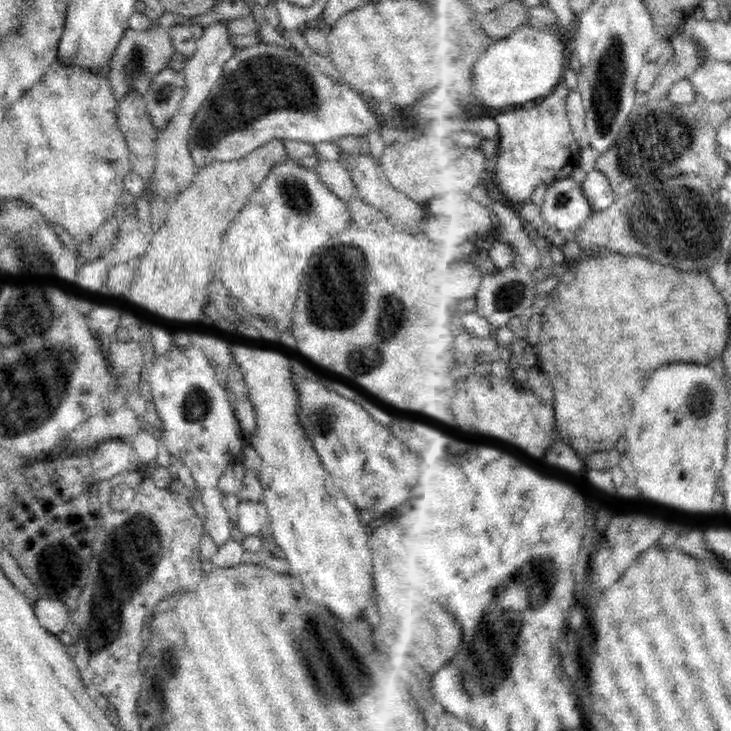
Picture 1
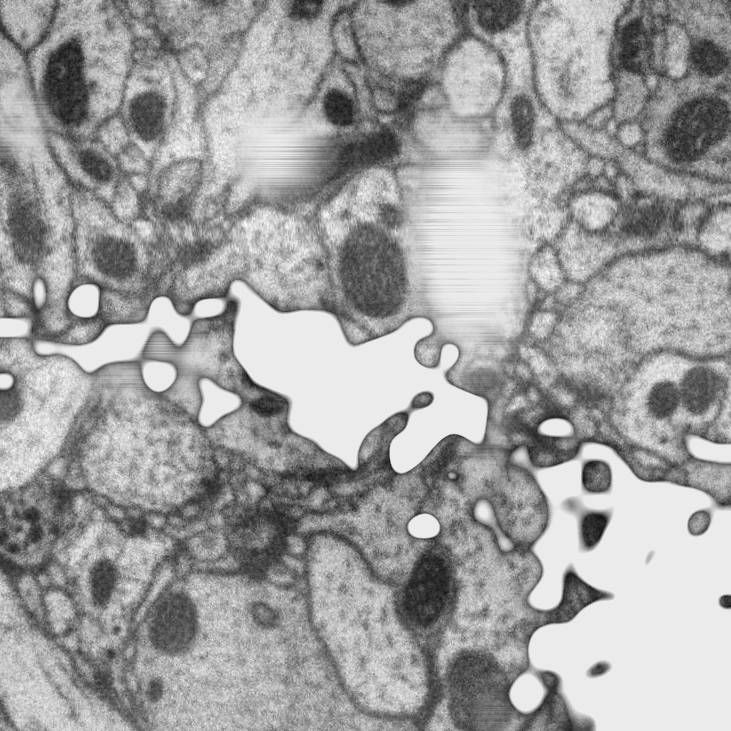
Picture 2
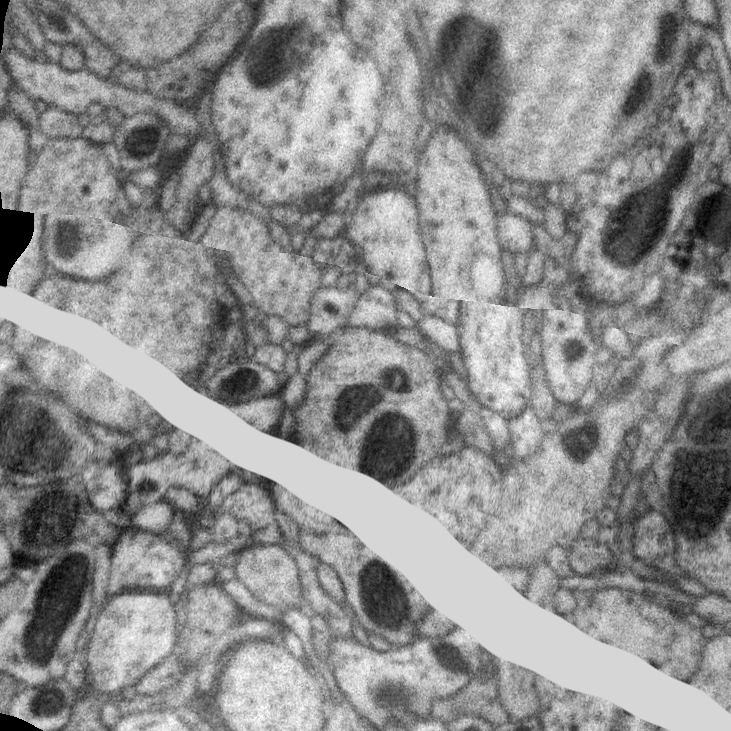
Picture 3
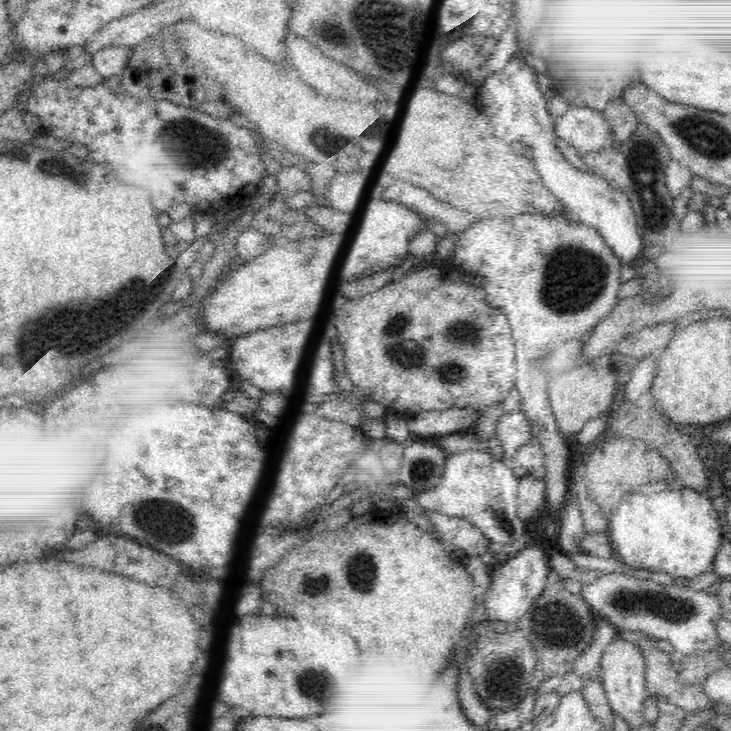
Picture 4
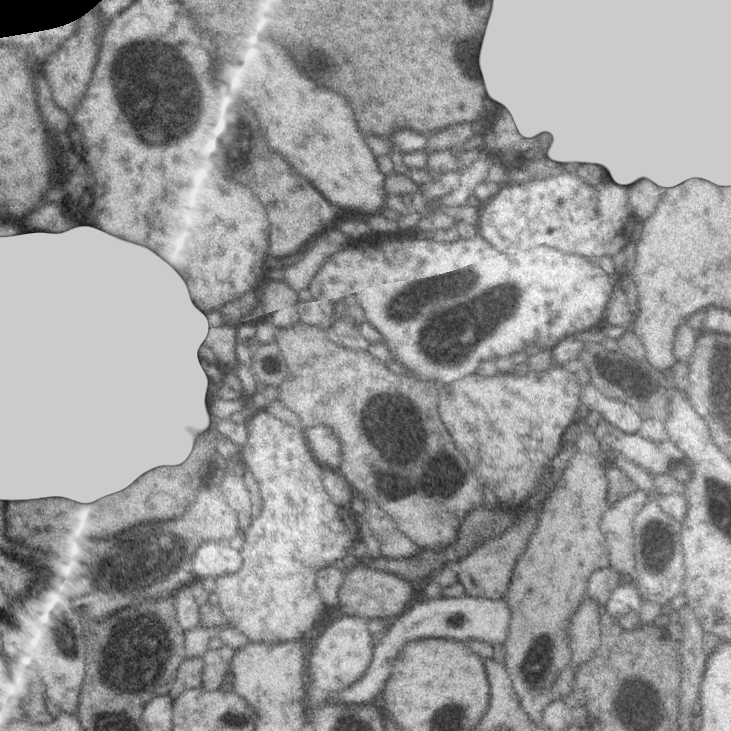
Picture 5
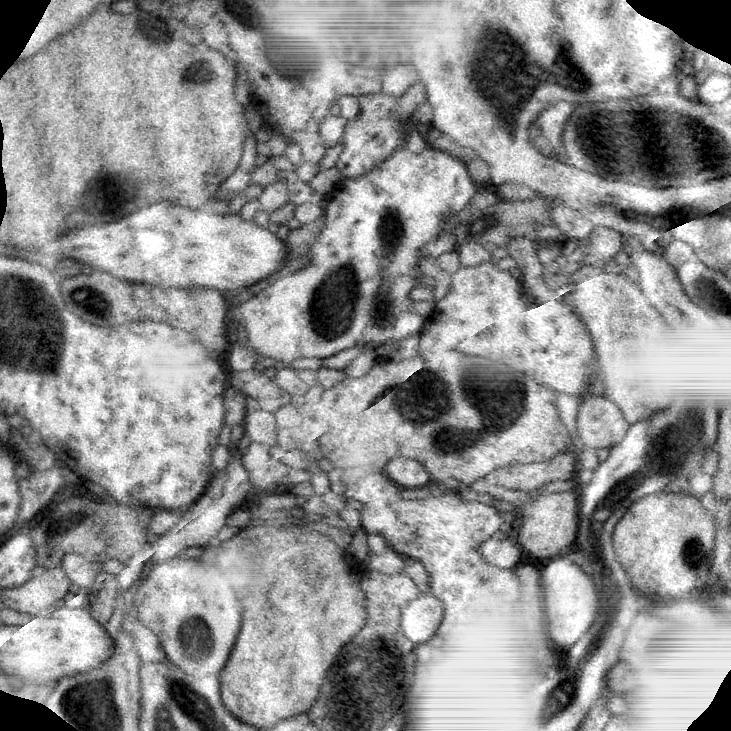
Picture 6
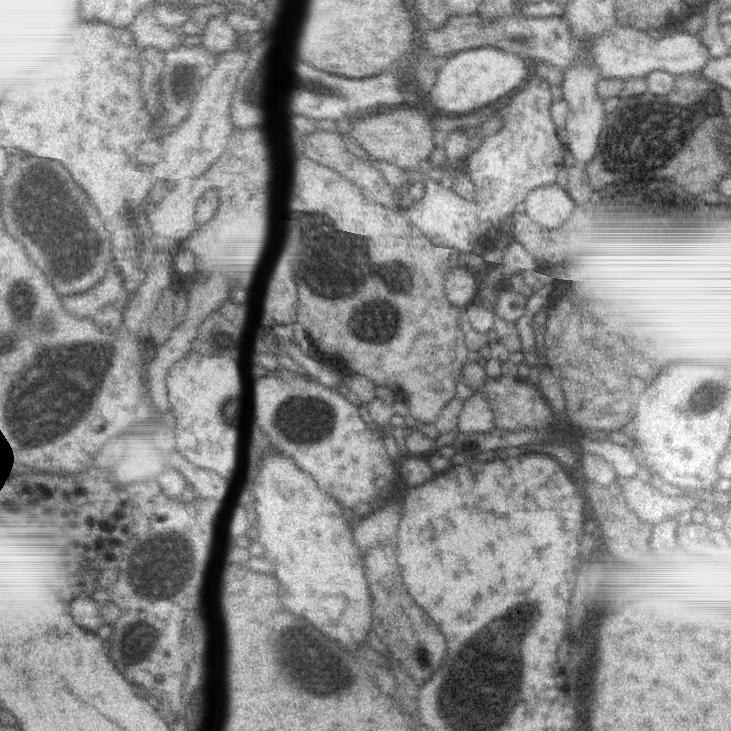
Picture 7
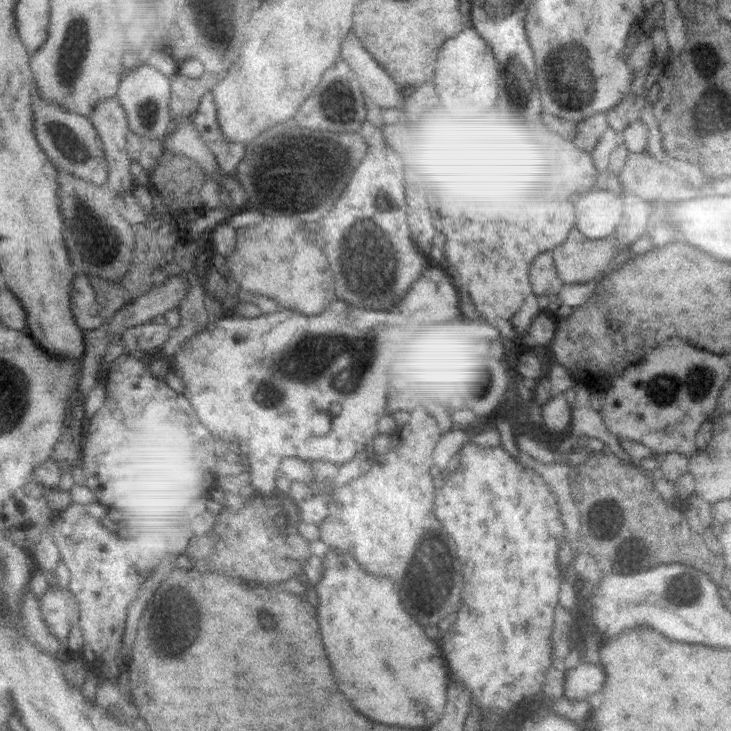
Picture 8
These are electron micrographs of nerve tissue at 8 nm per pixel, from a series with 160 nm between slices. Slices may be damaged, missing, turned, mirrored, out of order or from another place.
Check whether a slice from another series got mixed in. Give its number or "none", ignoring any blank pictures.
none

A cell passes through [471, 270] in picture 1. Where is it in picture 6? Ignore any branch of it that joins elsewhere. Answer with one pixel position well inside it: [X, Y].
[405, 473]

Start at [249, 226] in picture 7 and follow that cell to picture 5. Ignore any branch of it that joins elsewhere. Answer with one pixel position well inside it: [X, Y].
[566, 543]

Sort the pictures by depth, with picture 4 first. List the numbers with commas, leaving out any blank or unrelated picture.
4, 3, 1, 7, 6, 5, 2, 8

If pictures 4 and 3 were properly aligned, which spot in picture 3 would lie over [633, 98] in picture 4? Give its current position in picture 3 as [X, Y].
[550, 710]

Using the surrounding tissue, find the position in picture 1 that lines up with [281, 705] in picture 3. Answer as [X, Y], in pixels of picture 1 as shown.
[367, 48]

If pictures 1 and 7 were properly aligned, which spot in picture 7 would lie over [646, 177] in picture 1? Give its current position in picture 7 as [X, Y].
[624, 179]

